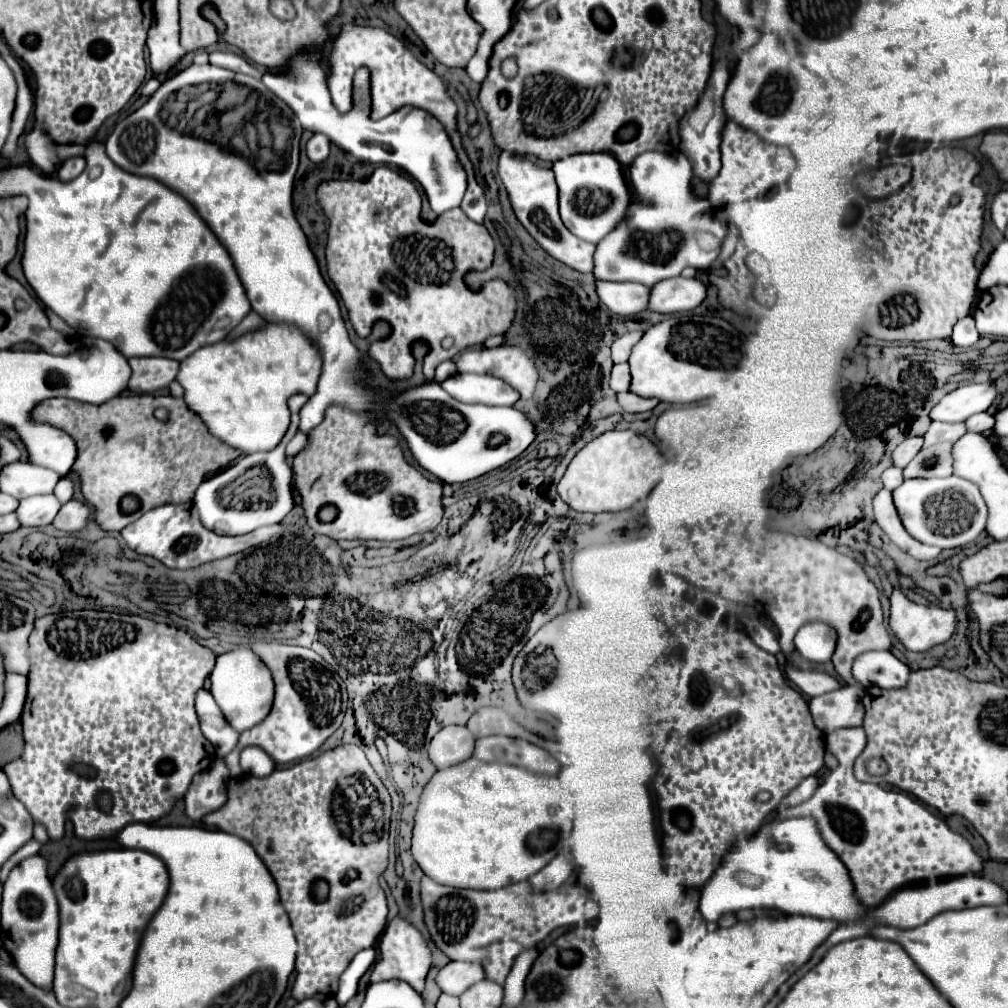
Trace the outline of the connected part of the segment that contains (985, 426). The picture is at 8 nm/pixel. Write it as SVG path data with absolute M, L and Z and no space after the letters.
M978 413L978 415L972 415L968 421L966 421L966 427L968 431L976 431L976 433L986 433L986 431L992 431L996 419L990 415L990 413Z

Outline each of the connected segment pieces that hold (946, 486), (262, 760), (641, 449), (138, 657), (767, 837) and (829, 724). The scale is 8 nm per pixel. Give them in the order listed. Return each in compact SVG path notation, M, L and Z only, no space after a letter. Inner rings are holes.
M962 477L906 479L898 489L894 489L894 501L908 533L928 545L938 545L942 549L966 547L986 531L986 503L978 487Z
M245 747L240 752L239 763L245 773L254 777L268 777L274 771L274 761L262 749Z
M608 431L590 441L572 459L558 485L558 493L574 511L624 511L648 497L660 481L664 463L664 455L648 437L634 431Z
M48 615L38 619L30 635L28 697L22 713L26 747L20 759L4 767L4 773L10 779L14 795L26 805L32 819L46 825L50 839L62 839L66 823L72 823L80 839L108 837L110 833L116 835L128 823L150 823L166 815L174 801L188 791L198 765L204 771L214 761L216 753L200 731L194 699L212 673L216 655L196 643L184 629L128 615L118 617L118 621L130 623L136 629L134 641L88 659L72 659L58 655L46 639L50 627L62 617ZM104 791L114 799L108 813L96 805L96 797Z
M810 817L774 819L754 835L740 837L722 857L718 869L702 887L700 913L716 923L722 915L742 909L780 909L784 915L852 921L868 909L856 901L848 871L832 853Z
M842 685L838 691L824 693L810 701L814 725L828 735L830 731L860 727L864 719L864 691L858 685Z

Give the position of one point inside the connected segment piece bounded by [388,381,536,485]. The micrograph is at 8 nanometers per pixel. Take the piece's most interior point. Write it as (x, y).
(431, 421)

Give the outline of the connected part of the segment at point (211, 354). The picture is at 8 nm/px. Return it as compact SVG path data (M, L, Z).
M266 323L258 331L250 331L242 337L224 339L220 343L198 349L180 363L176 381L184 387L184 401L188 409L204 421L208 431L226 445L236 447L248 455L254 451L270 451L280 443L290 425L288 399L296 393L304 393L308 397L316 393L320 369L320 347L308 335L304 335L296 325Z

